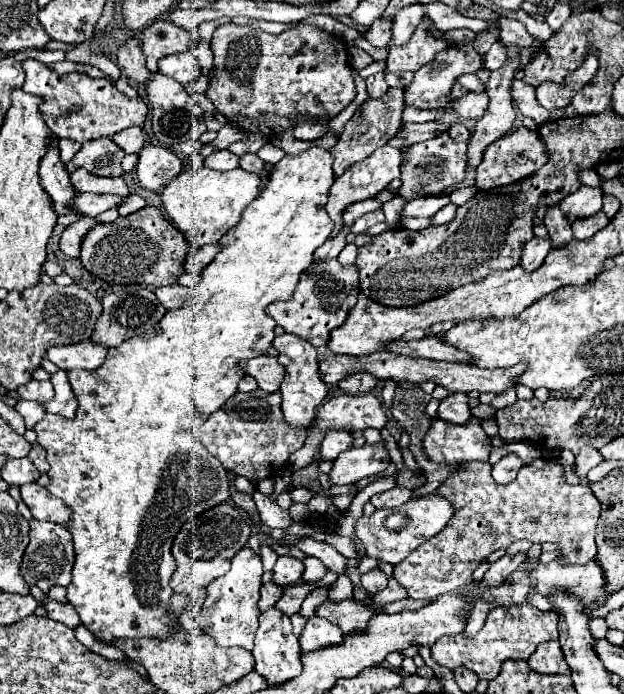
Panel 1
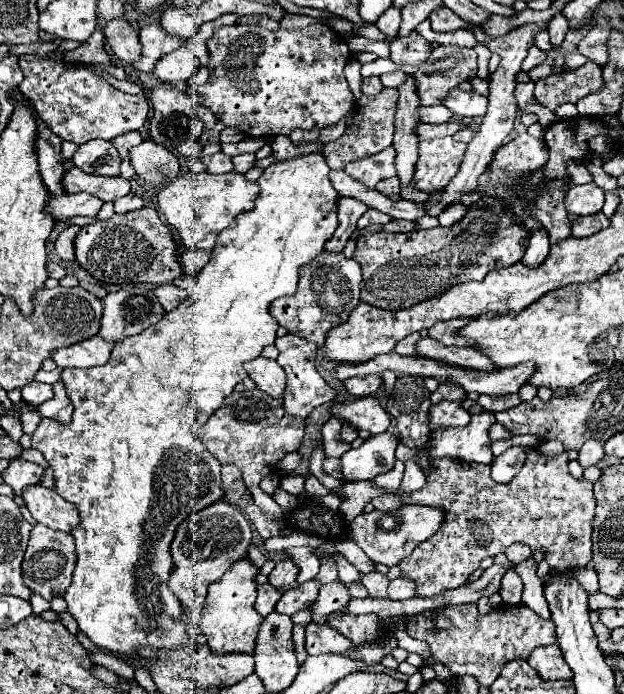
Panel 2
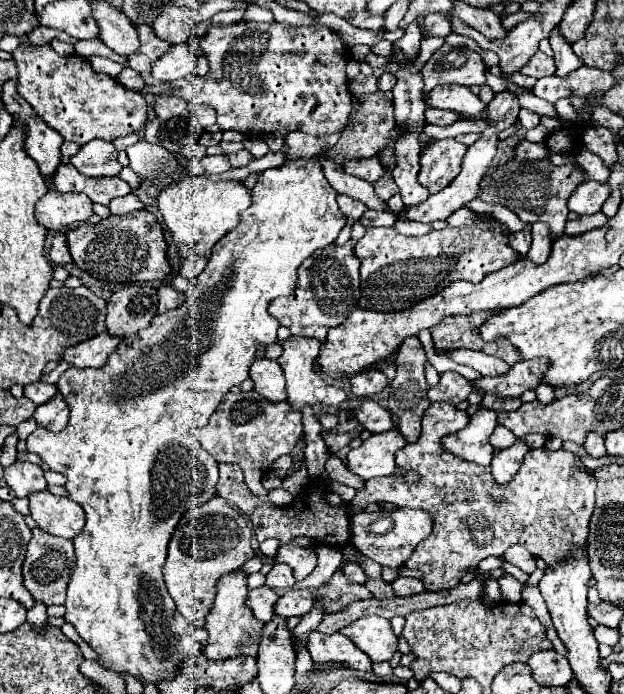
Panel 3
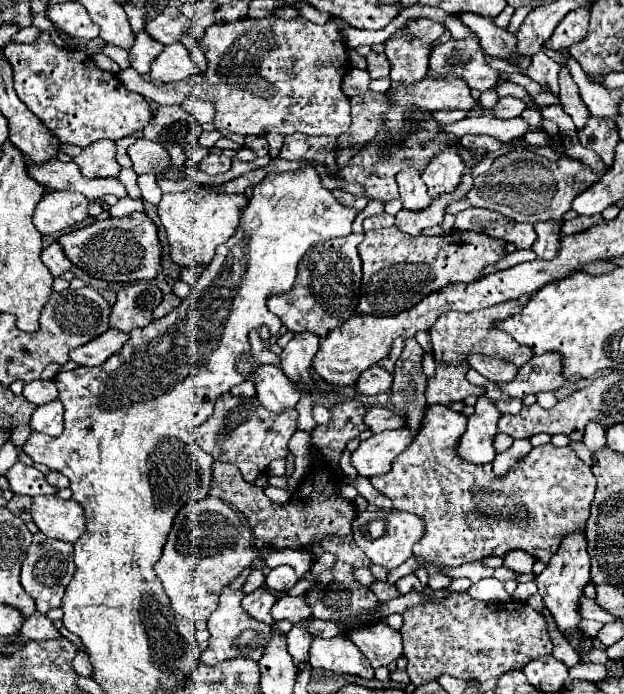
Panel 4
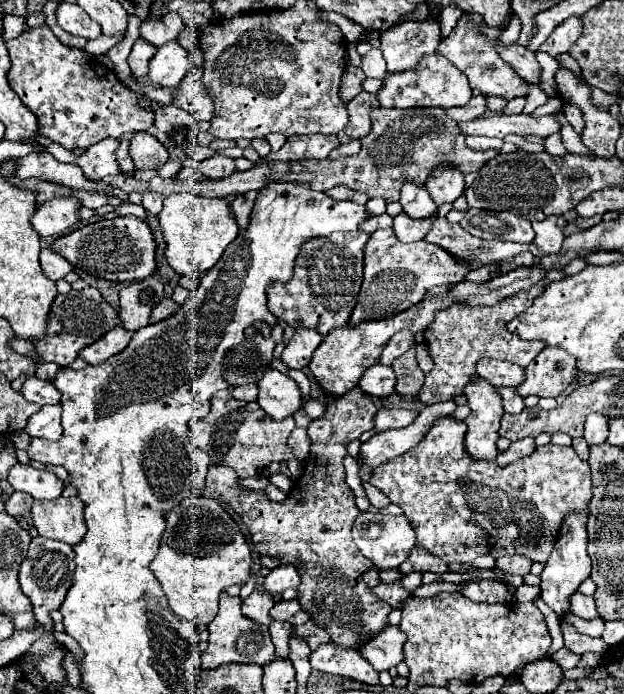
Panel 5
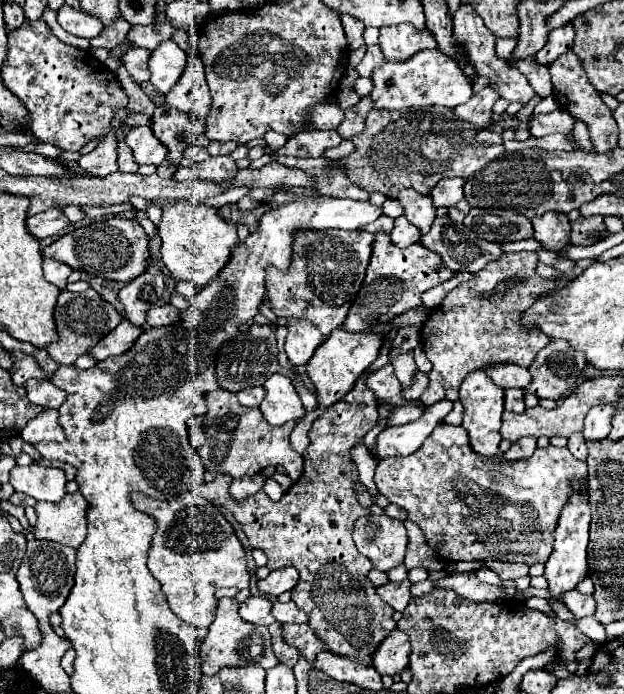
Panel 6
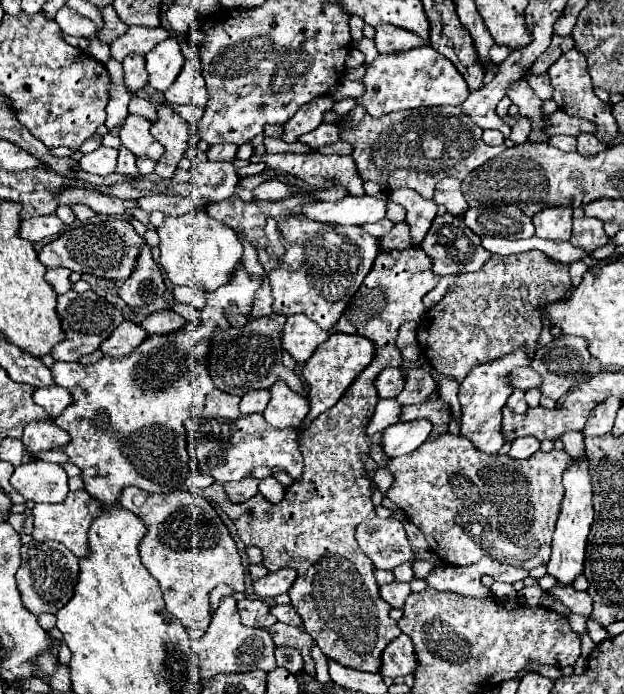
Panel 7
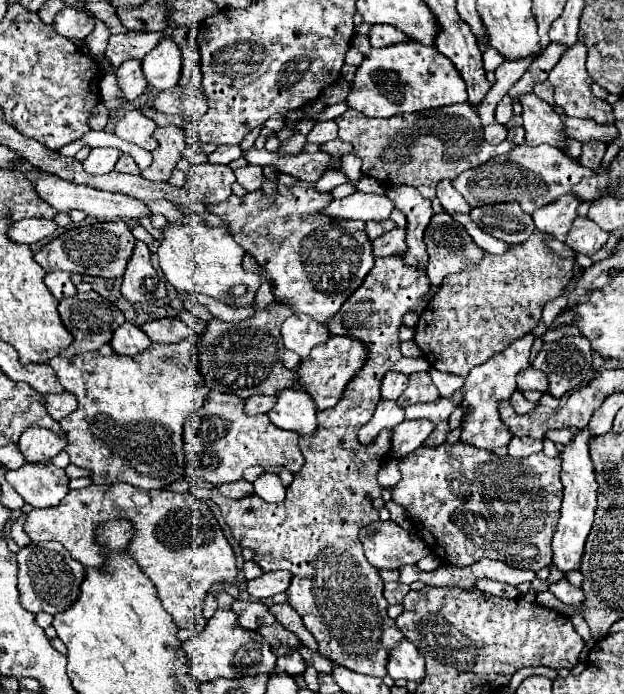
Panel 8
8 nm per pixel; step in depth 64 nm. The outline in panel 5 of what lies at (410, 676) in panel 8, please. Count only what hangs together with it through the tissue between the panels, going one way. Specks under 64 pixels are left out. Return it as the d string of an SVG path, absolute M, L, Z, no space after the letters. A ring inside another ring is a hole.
M386 626L378 634L374 634L370 640L366 640L360 646L360 654L372 664L376 672L396 668L402 656L402 646L404 646L404 632L394 626Z

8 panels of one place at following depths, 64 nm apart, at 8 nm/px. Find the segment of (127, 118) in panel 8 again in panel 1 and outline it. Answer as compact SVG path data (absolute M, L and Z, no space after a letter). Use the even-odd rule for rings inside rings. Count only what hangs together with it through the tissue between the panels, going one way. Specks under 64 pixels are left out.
M144 146L138 152L138 182L146 190L162 190L182 172L180 158L162 146Z

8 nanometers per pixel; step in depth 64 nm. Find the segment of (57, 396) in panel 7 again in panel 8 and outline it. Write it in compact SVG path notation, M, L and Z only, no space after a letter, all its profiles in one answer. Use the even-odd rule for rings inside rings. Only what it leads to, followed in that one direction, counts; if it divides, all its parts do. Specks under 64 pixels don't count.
M60 392L60 394L44 394L44 404L46 404L46 410L48 414L54 418L54 420L60 420L64 416L68 416L74 408L76 408L76 398L74 394L70 392Z

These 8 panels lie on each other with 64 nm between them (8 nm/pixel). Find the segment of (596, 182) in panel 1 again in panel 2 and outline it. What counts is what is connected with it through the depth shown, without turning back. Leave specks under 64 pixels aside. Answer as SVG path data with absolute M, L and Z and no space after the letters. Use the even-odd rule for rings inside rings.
M570 161L568 162L567 168L570 175L573 176L572 182L574 185L582 185L592 182L591 174L582 163Z

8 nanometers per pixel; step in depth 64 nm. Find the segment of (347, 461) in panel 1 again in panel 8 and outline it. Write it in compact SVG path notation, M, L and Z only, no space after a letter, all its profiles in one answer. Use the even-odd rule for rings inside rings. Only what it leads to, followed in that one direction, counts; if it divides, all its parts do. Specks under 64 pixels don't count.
M404 420L404 422L400 422L398 426L392 428L390 456L398 458L398 456L410 454L412 450L420 448L432 430L434 430L434 424L430 420Z

